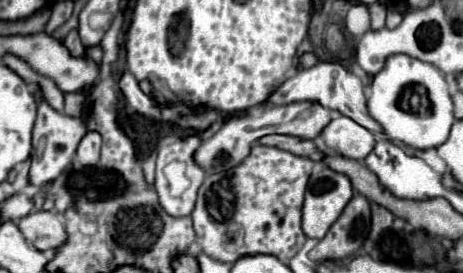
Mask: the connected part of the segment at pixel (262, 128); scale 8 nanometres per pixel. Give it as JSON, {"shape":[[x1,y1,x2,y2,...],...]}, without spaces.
{"shape":[[311,101,275,105,275,107,251,111,251,113,247,111,241,115,233,115,225,121,225,125,211,139,203,141,203,145,199,147,199,153,195,153,195,161,199,161,199,165,203,165,207,175,219,173,223,169,231,169,231,167,239,165,239,161,243,161,243,157,247,157,251,145,263,135,285,133,285,135,295,135,295,137,303,137,303,139,313,139,323,131,323,127,329,121,331,121,331,113,323,105,311,103]]}

